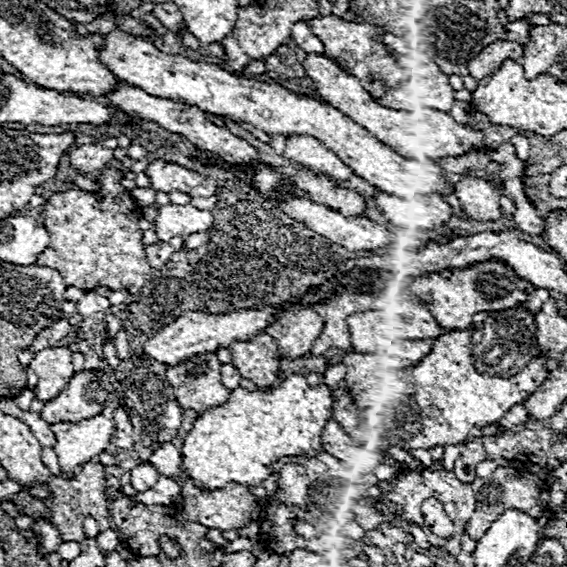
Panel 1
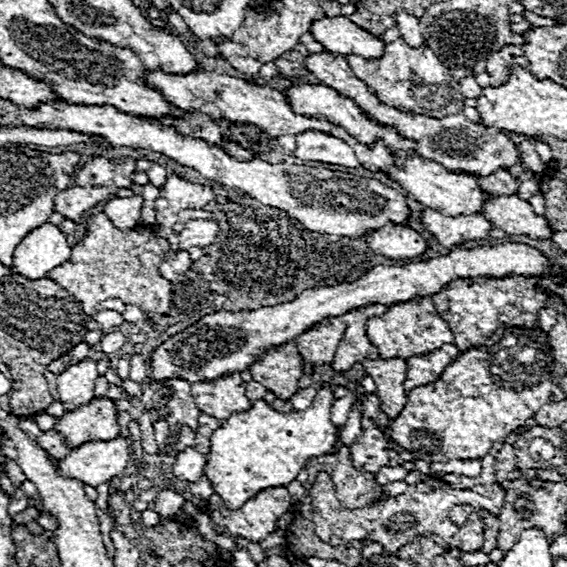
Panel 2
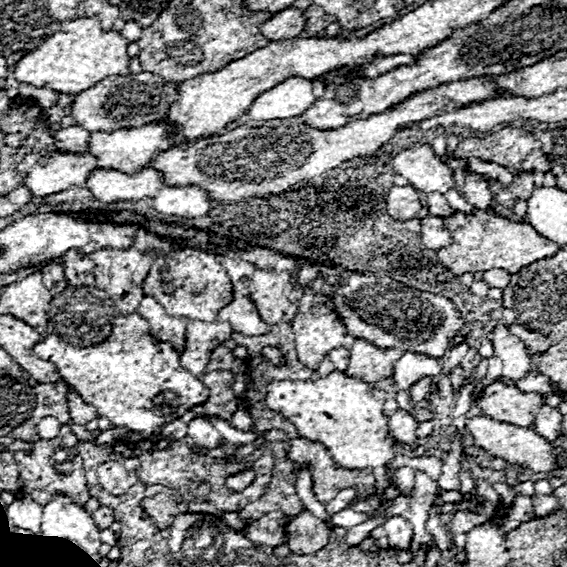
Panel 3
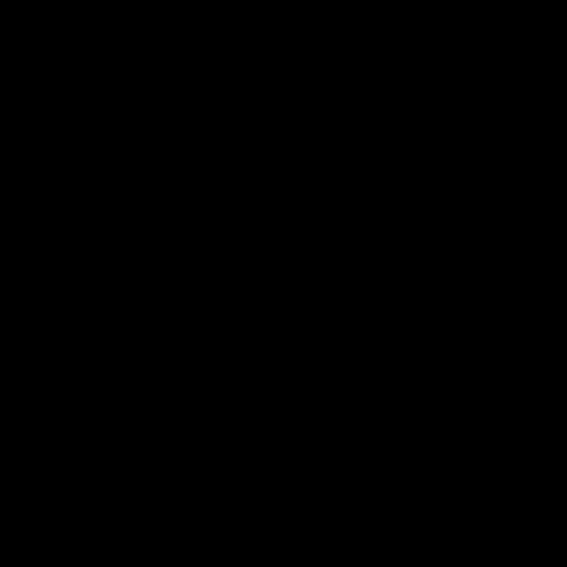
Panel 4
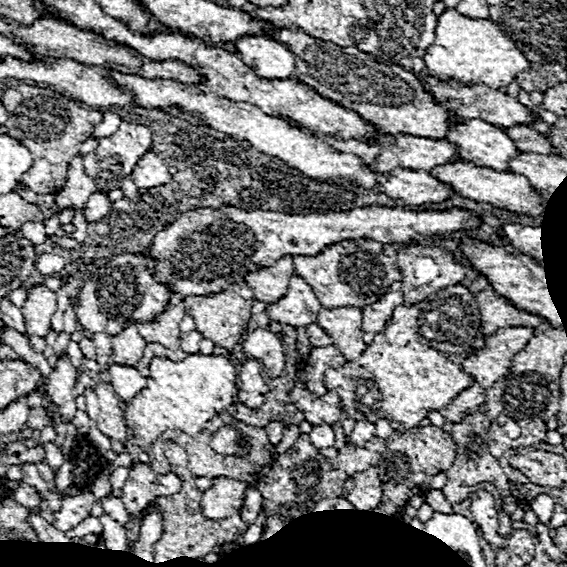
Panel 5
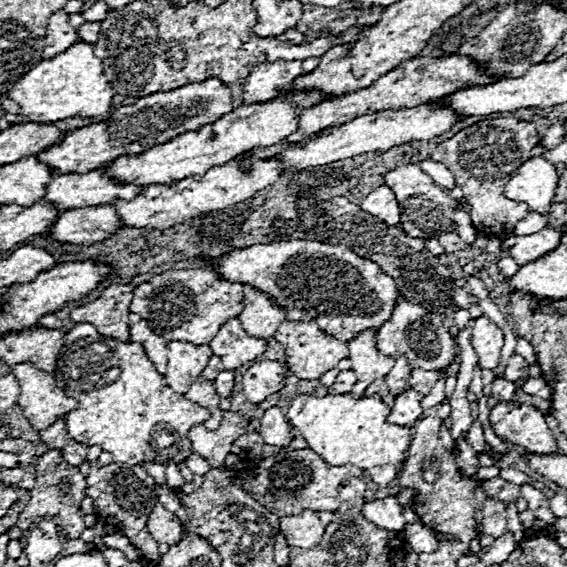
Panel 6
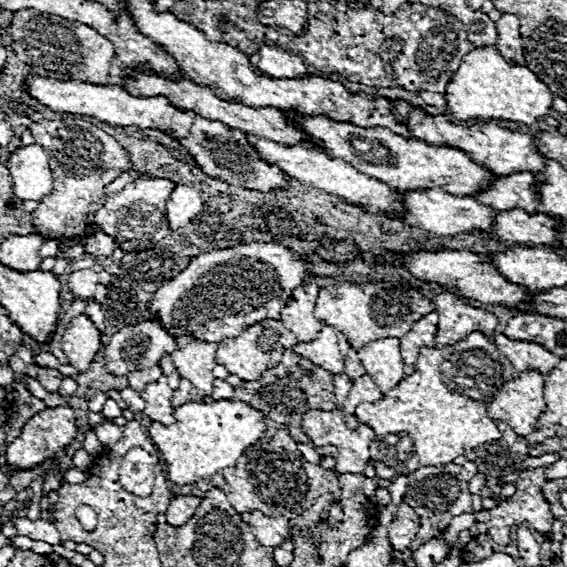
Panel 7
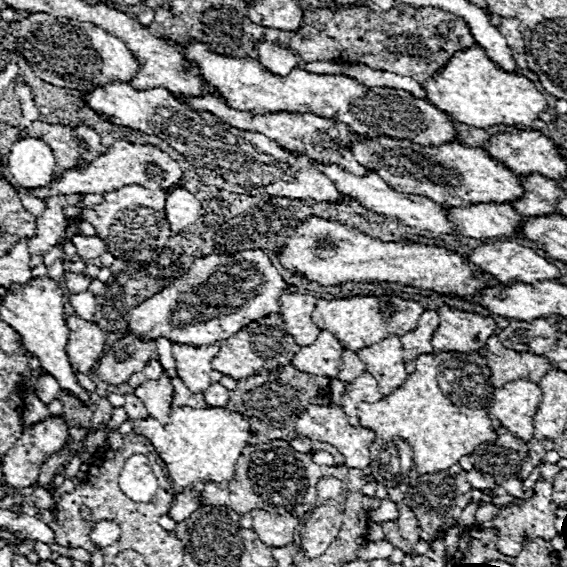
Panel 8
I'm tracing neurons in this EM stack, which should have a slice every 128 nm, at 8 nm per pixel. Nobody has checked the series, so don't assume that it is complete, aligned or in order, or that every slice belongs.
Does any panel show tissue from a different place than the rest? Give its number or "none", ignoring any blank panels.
none

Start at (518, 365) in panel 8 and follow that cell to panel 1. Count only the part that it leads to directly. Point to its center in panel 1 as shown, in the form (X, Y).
(555, 334)

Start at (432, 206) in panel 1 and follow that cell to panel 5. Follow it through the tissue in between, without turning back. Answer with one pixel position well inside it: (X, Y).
(507, 192)

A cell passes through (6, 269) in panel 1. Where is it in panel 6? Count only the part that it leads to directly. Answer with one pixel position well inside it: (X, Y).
(544, 326)

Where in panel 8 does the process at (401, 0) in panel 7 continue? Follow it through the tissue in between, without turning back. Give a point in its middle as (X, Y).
(380, 0)

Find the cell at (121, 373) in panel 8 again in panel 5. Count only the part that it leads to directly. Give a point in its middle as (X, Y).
(124, 292)

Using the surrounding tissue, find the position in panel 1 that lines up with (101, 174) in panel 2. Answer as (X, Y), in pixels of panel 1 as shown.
(85, 161)

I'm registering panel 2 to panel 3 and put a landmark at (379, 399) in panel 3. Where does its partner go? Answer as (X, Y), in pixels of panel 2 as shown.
(210, 436)

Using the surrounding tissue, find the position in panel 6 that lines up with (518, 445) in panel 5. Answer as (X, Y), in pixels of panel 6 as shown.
(11, 476)

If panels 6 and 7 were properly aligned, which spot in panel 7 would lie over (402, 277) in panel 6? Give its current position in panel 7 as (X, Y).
(164, 277)

